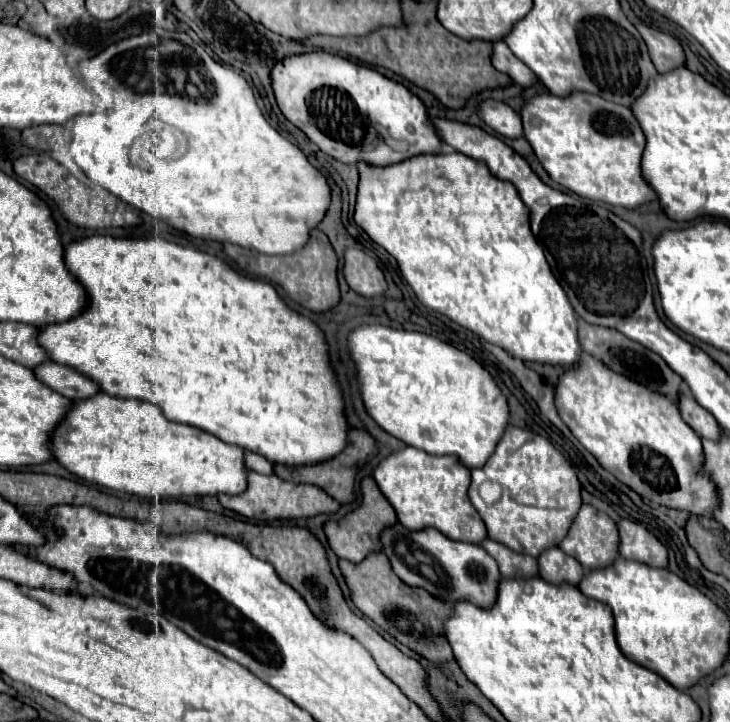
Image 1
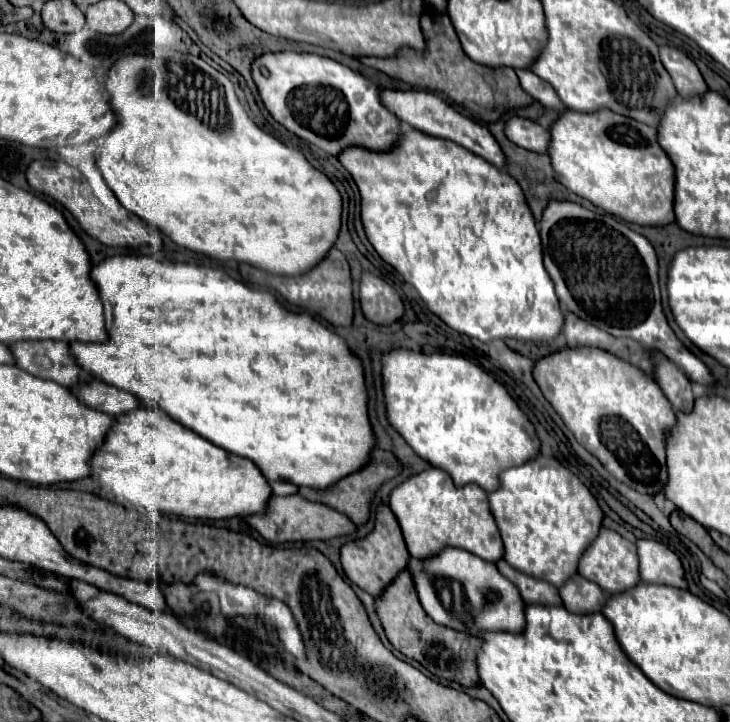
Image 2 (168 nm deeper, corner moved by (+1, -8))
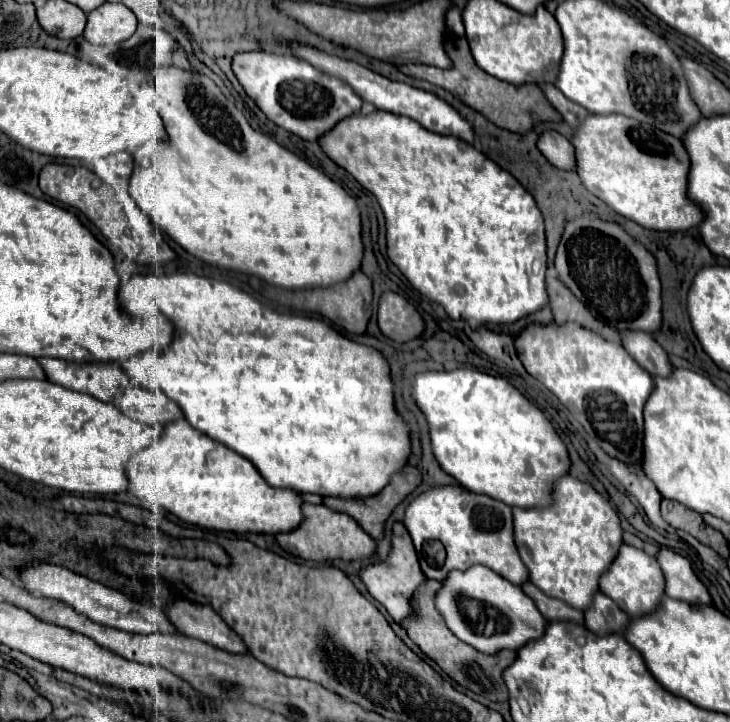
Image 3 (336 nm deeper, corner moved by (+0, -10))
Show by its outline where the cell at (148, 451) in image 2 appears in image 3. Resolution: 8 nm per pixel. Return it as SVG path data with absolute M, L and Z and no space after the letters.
M185 418L167 422L161 436L131 458L127 480L127 492L145 508L161 506L179 520L209 530L277 534L301 520L299 492L269 486L249 460L201 434Z

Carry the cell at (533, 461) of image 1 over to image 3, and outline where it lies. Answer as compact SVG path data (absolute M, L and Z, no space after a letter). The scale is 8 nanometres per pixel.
M565 474L553 480L551 490L553 502L549 506L537 506L537 508L513 508L513 534L515 534L515 546L519 550L519 556L523 564L529 568L529 580L537 584L547 596L557 596L559 600L565 600L567 604L573 604L573 608L585 610L593 598L593 594L599 590L599 576L609 568L613 558L617 556L617 550L621 546L621 526L619 516L613 510L613 506L589 484Z

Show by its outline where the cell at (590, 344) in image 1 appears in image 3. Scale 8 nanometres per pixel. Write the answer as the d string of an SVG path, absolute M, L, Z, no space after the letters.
M557 278L547 280L547 292L549 292L549 306L557 324L577 322L591 330L597 328L597 322L585 308L585 304L581 304L575 296L571 296L571 292Z

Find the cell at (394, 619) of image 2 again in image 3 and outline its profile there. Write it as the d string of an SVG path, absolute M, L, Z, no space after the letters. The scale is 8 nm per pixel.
M425 580L415 596L413 596L413 612L401 622L401 628L407 632L407 636L421 648L421 652L425 656L429 656L433 662L437 662L437 666L451 678L455 680L459 686L475 692L475 694L483 694L489 700L495 702L505 702L507 700L507 688L501 680L501 672L515 660L515 650L501 650L497 654L483 654L479 650L475 650L473 646L457 640L447 628L445 622L441 620L439 612L435 610L433 604L433 592L437 592L437 588L441 586L441 582L437 580Z

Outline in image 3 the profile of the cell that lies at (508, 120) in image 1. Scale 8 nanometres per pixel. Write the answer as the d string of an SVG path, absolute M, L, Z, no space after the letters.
M545 130L537 140L539 152L557 168L573 170L573 146L555 130Z

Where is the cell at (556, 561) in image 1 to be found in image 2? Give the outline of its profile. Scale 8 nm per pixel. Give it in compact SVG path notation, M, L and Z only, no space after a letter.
M580 574L572 576L562 588L560 588L560 596L564 602L564 608L572 614L588 614L588 612L602 612L604 602L606 602L606 594L604 590L582 578Z

